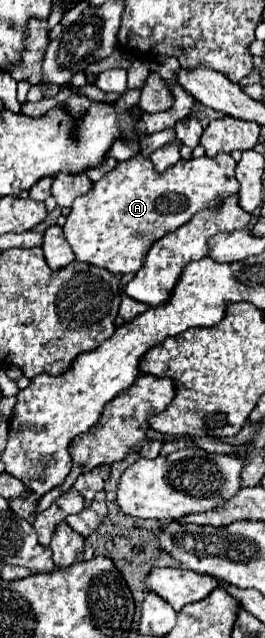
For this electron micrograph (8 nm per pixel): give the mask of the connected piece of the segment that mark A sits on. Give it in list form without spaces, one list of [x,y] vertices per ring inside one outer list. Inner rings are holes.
[[[137,153],[129,161],[121,161],[113,171],[101,177],[87,195],[81,195],[73,201],[71,213],[63,225],[65,239],[69,241],[77,261],[97,265],[101,269],[121,273],[121,275],[137,273],[145,261],[147,249],[151,249],[157,239],[191,221],[195,213],[205,209],[215,211],[225,201],[225,197],[237,195],[239,181],[235,179],[235,167],[237,167],[237,161],[229,153],[217,153],[213,159],[209,157],[189,159],[189,161],[181,159],[167,171],[155,173],[153,163],[141,153]]]

